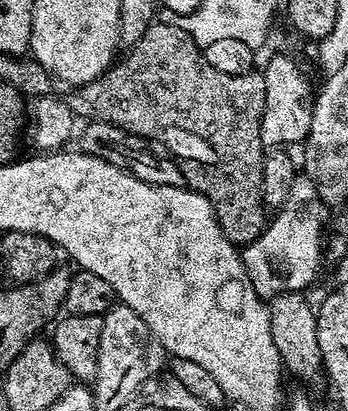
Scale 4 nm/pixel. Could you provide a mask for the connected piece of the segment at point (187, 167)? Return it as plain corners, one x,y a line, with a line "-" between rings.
153,22
146,30
146,34
142,34
142,38
138,38
138,42
134,42
127,49
128,56
121,55
111,68
107,68
101,76
94,78
94,82
73,87
69,91
72,93
67,93
66,96
68,109
71,110
73,117
80,118
80,116
89,115
88,117
102,120
106,124
112,124
115,128
121,128
122,131
127,132
133,138
139,138
144,142
153,140
154,143
161,144
165,148
161,149
169,157
174,158
176,164
182,170
185,185
191,188
193,192
201,192
208,199
216,215
218,226
222,230
222,234
226,234
228,241
237,246
249,244
251,240
259,238
266,223
266,215
264,216
266,205
262,195
262,162
264,161
266,146
260,137
260,119
266,106
266,82
263,75
256,70
243,72
242,74
222,74
222,70
214,70
214,66
210,66
210,62
206,62
202,48
196,44
194,38
186,30
180,29
174,22
160,23

